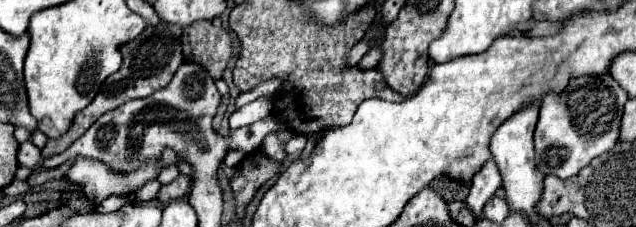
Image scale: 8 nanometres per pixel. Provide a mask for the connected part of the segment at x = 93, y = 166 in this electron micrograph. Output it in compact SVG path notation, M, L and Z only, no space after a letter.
M77 158L75 164L69 168L69 180L73 184L83 184L85 196L93 202L103 202L111 194L127 194L141 188L147 180L157 178L161 170L161 162L141 166L129 174L117 174L103 166L103 162Z

